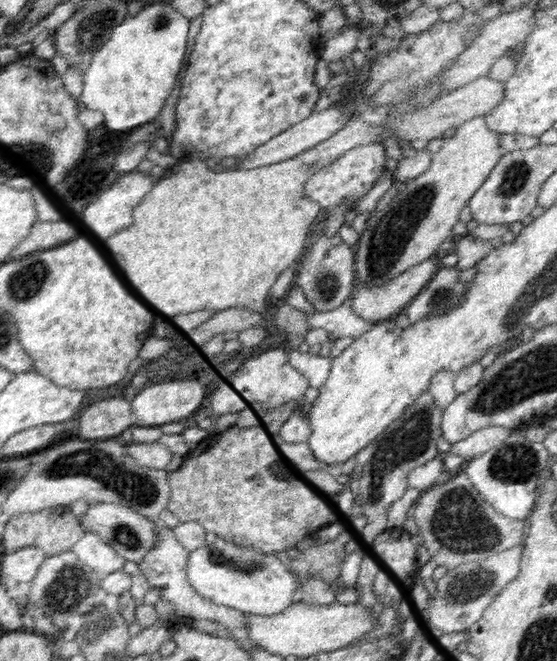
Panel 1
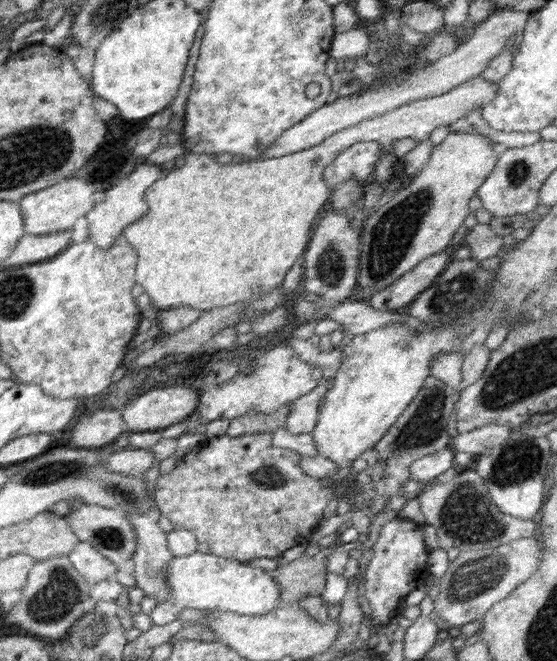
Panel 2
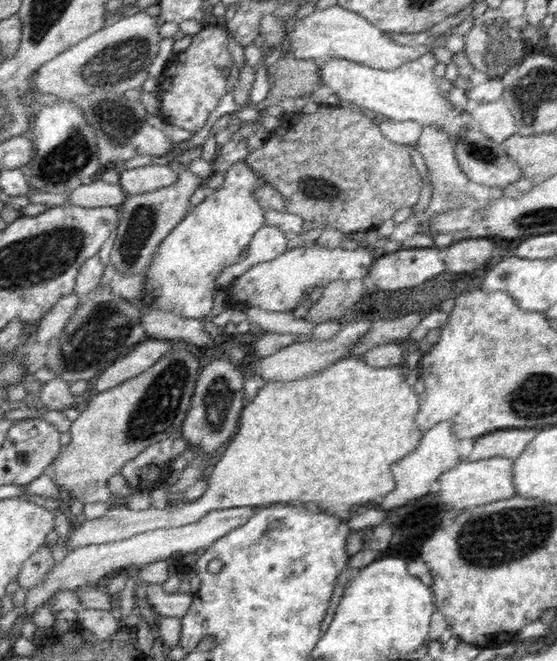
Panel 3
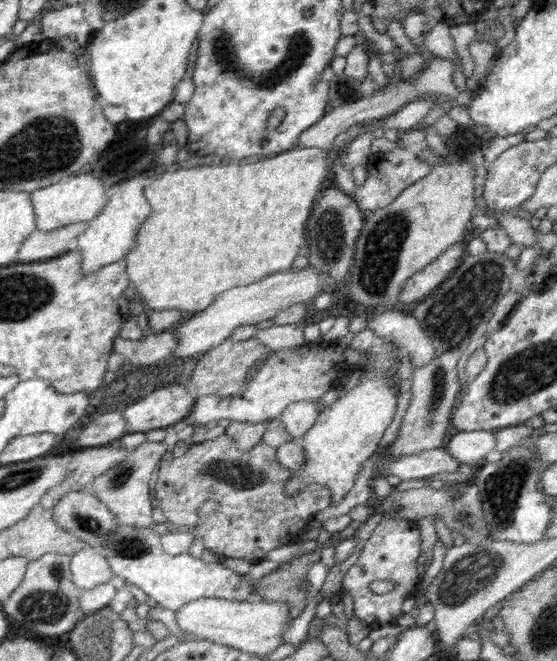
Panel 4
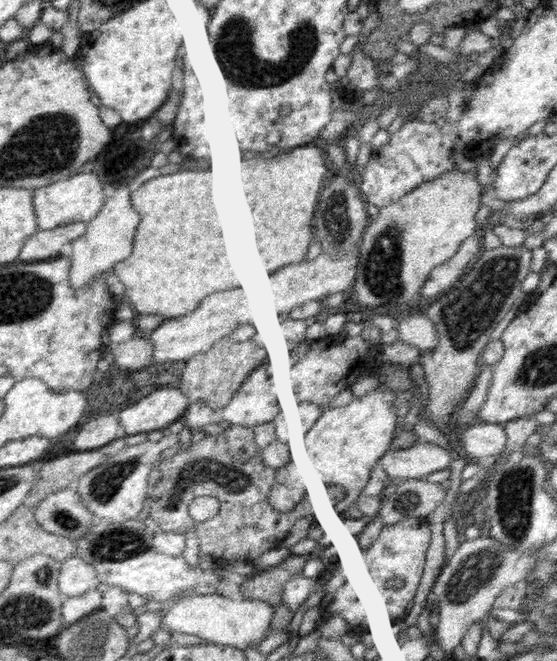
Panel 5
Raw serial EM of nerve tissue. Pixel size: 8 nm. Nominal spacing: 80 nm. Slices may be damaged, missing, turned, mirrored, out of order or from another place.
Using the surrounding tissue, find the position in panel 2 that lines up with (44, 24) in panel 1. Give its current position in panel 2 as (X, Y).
(53, 16)

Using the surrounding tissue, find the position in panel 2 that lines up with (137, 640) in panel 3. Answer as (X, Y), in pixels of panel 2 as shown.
(381, 6)

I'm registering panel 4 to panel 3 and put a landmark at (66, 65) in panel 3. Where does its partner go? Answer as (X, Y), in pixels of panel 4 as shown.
(522, 568)

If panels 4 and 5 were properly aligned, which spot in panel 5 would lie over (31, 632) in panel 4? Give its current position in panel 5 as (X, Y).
(17, 637)

